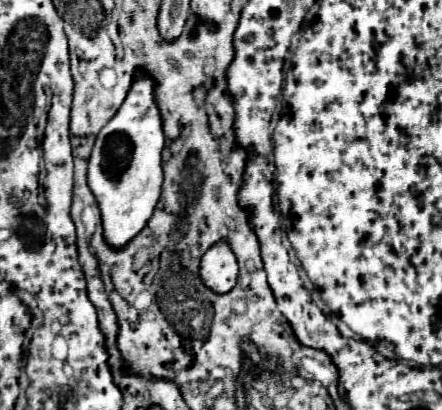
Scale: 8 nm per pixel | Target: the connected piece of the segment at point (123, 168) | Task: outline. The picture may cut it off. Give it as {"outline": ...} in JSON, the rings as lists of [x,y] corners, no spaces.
{"outline":[[[138,72],[124,104],[120,106],[116,116],[100,130],[96,144],[92,148],[92,154],[90,154],[90,162],[88,162],[88,186],[100,206],[106,244],[114,250],[122,250],[146,226],[146,222],[150,220],[150,216],[154,212],[154,206],[158,204],[160,190],[162,190],[162,166],[160,166],[162,158],[160,158],[160,154],[164,148],[164,132],[162,132],[160,112],[154,102],[154,96],[152,96],[152,88],[154,88],[154,80],[150,76]]]}

